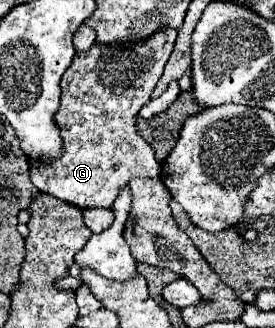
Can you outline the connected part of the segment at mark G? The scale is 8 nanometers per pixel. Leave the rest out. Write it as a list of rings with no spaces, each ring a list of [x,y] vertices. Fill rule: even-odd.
[[[161,27],[153,35],[133,41],[133,43],[111,43],[101,45],[95,43],[89,51],[75,53],[71,67],[65,71],[61,79],[61,107],[55,113],[55,123],[61,129],[63,153],[53,161],[33,161],[29,177],[31,183],[65,203],[71,203],[79,209],[89,207],[111,207],[117,199],[119,191],[135,177],[159,177],[161,165],[155,161],[155,153],[147,141],[143,141],[135,131],[135,117],[139,109],[151,99],[151,93],[163,75],[163,67],[173,51],[177,39],[177,29]]]

